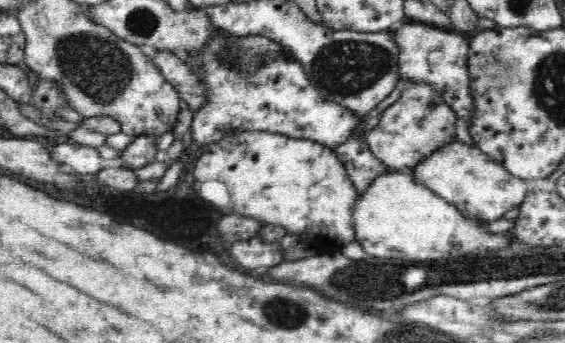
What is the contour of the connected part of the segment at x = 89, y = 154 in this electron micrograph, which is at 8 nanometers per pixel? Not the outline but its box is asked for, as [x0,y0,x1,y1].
[51,142,108,174]

